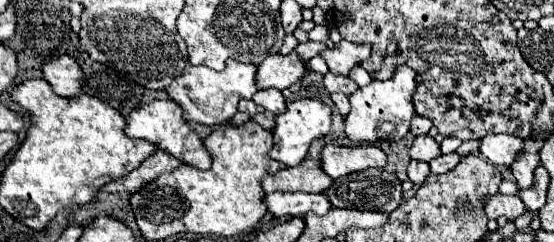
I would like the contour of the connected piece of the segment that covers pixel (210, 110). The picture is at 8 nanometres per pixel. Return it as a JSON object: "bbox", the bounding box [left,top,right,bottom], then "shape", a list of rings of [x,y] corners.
{"bbox":[167,60,259,124],"shape":[[[227,60],[225,70],[215,72],[207,66],[187,66],[175,82],[171,82],[171,88],[167,88],[167,94],[171,100],[183,106],[185,110],[185,120],[187,122],[199,122],[199,124],[225,124],[237,114],[237,104],[239,100],[247,98],[251,100],[253,94],[259,90],[257,82],[257,66],[253,64],[243,64],[237,60]]]}

